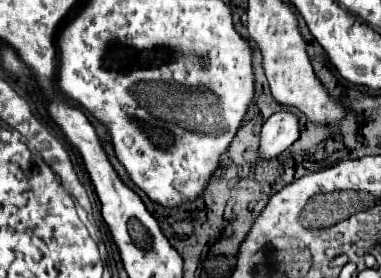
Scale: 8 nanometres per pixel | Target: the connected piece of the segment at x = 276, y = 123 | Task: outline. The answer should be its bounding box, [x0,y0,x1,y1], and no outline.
[260,112,298,158]

